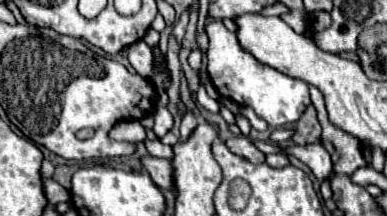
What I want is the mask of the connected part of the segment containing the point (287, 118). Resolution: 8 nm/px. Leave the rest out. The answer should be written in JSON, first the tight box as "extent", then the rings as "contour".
{"extent":[204,20,310,128],"contour":[[[222,20],[208,22],[204,30],[208,36],[208,50],[206,50],[208,76],[220,96],[224,96],[240,106],[250,106],[272,128],[282,128],[282,126],[294,124],[302,116],[302,112],[310,104],[308,84],[304,80],[290,78],[290,76],[258,62],[254,56],[246,54],[238,46],[236,36],[222,24]]]}

